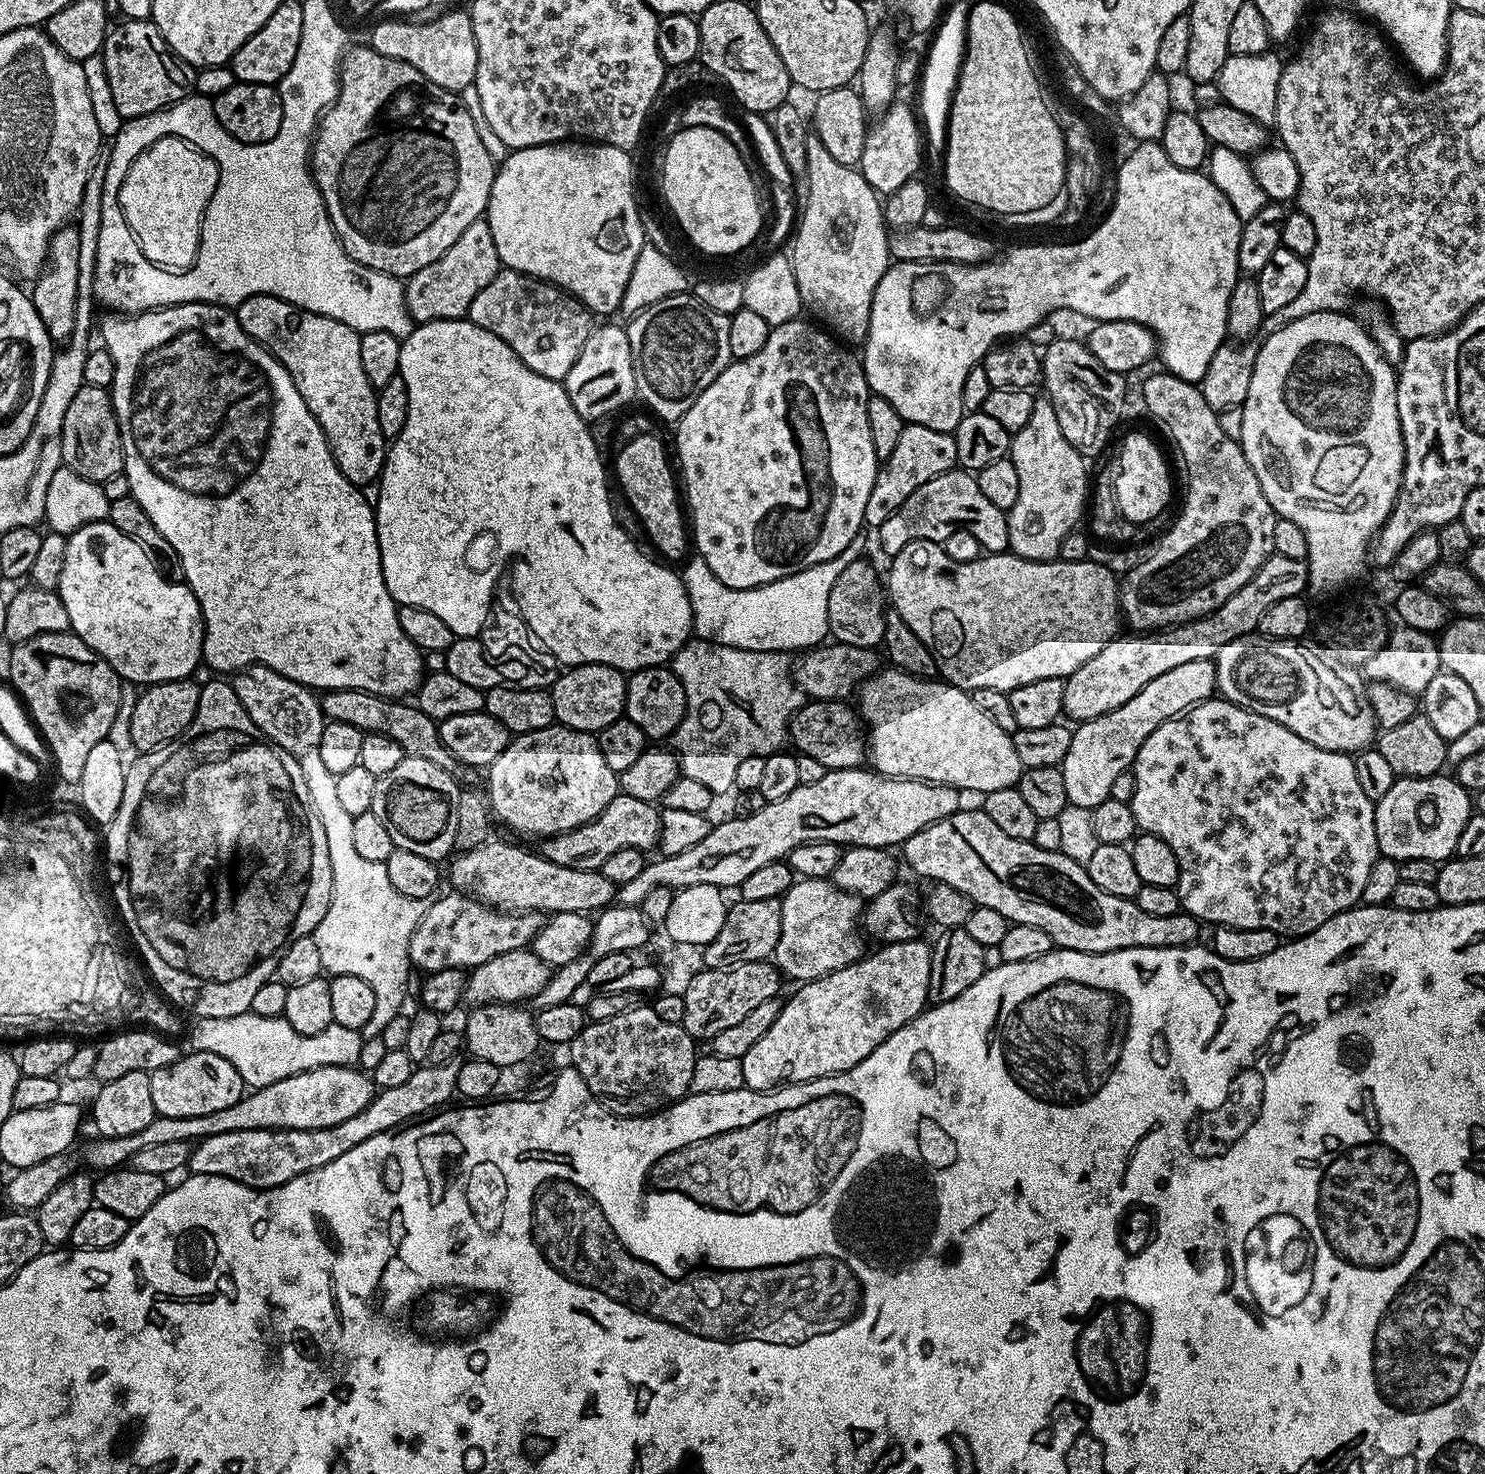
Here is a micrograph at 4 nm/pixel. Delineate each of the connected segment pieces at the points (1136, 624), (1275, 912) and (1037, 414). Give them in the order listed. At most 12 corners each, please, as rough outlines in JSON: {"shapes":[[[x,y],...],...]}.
{"shapes":[[[1145,378],[1188,475],[1119,581],[1122,620],[1197,620],[1273,555],[1278,519],[1193,381]],[[1223,698],[1162,722],[1137,829],[1205,925],[1295,938],[1380,847],[1349,753]],[[1037,399],[1012,436],[1008,547],[1059,557],[1090,500],[1085,457]]]}

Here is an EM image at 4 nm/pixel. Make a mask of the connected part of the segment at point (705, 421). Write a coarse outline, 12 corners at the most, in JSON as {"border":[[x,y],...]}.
{"border":[[775,325],[675,425],[731,588],[842,554],[878,467],[868,379]]}

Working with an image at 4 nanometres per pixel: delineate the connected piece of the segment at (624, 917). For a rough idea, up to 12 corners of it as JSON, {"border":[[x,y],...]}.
{"border":[[613,902],[592,920],[583,956],[549,975],[537,1009],[585,987],[606,954],[639,953],[653,929],[635,904]]}

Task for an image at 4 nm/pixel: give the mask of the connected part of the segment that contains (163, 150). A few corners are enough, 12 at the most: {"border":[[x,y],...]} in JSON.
{"border":[[156,136],[116,204],[152,280],[196,272],[224,180],[196,140]]}

